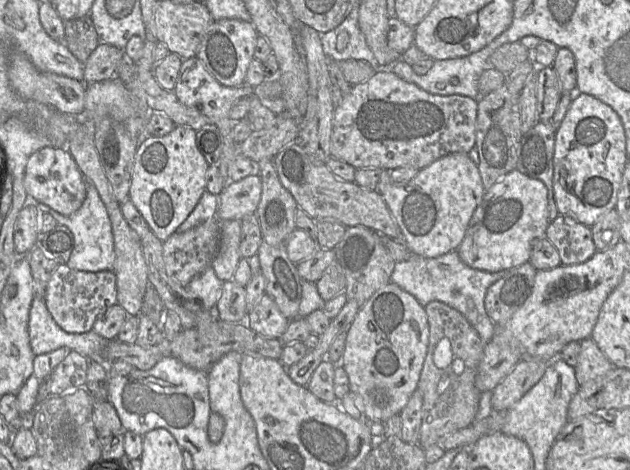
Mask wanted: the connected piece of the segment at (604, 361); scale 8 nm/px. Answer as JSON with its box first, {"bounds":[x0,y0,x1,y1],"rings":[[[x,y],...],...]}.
{"bounds":[574,337,614,386],"rings":[[[591,337],[580,342],[580,353],[574,367],[578,386],[609,372],[614,367]]]}

